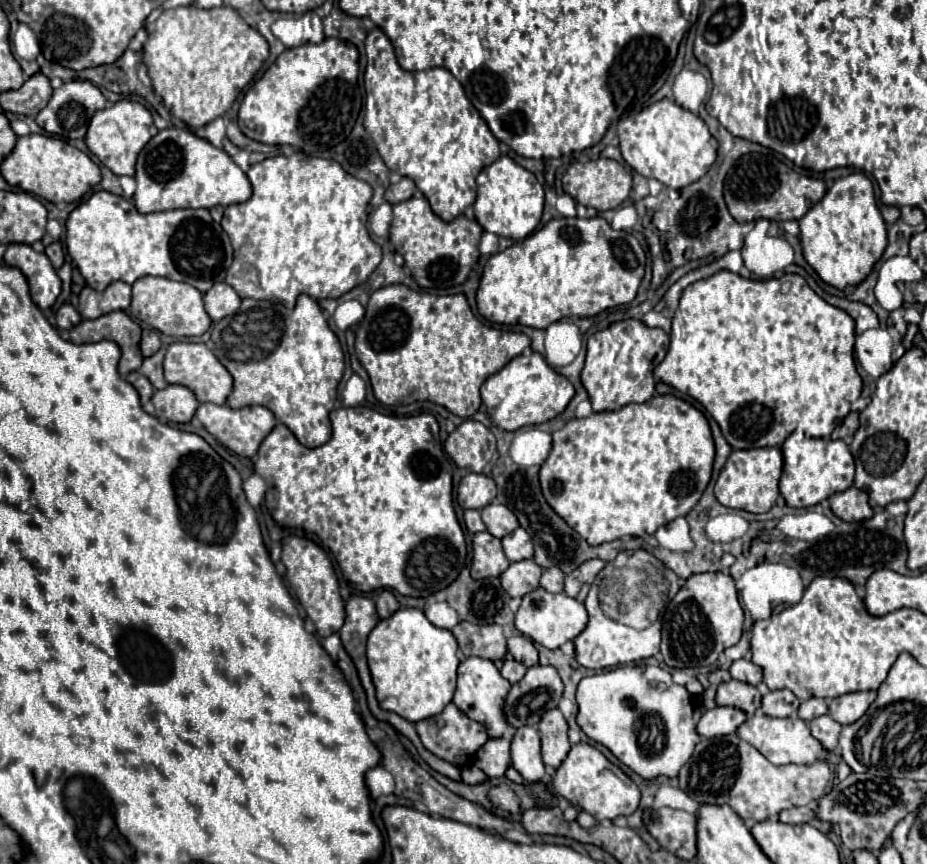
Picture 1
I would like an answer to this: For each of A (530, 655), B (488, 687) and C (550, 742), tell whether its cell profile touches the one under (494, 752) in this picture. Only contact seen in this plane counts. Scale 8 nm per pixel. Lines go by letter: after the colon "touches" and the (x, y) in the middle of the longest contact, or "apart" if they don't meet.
A: apart
B: touches (498, 735)
C: apart

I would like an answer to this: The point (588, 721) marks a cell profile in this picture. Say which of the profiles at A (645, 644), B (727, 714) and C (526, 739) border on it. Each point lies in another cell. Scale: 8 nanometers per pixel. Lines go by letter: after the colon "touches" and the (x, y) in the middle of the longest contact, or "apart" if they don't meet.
A: touches (620, 665)
B: touches (697, 724)
C: apart

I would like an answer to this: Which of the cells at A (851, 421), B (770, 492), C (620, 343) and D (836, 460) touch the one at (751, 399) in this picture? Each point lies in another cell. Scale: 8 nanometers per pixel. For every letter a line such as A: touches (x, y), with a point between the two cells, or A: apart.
A: touches (839, 424)
B: touches (756, 447)
C: touches (662, 359)
D: touches (805, 433)

